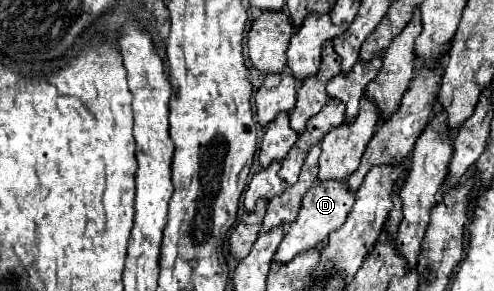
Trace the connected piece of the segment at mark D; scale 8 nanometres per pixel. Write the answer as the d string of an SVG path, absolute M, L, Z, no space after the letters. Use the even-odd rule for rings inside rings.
M318 181L312 189L308 189L302 197L302 207L300 207L300 213L298 213L298 219L294 223L290 223L288 227L284 227L284 239L276 251L276 261L278 263L286 263L286 261L292 261L294 255L326 241L326 237L340 229L342 221L346 221L346 215L350 213L352 205L354 205L354 199L356 199L356 193L350 191L348 183L344 181Z

